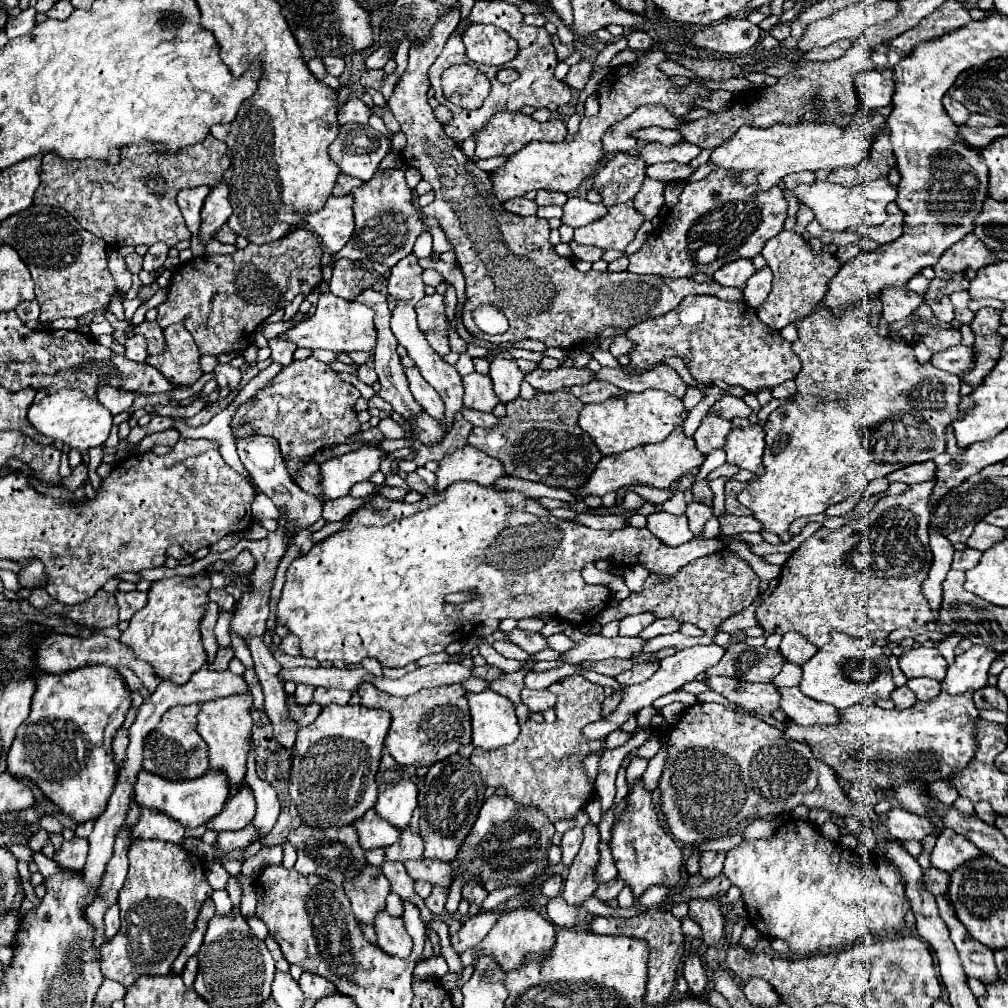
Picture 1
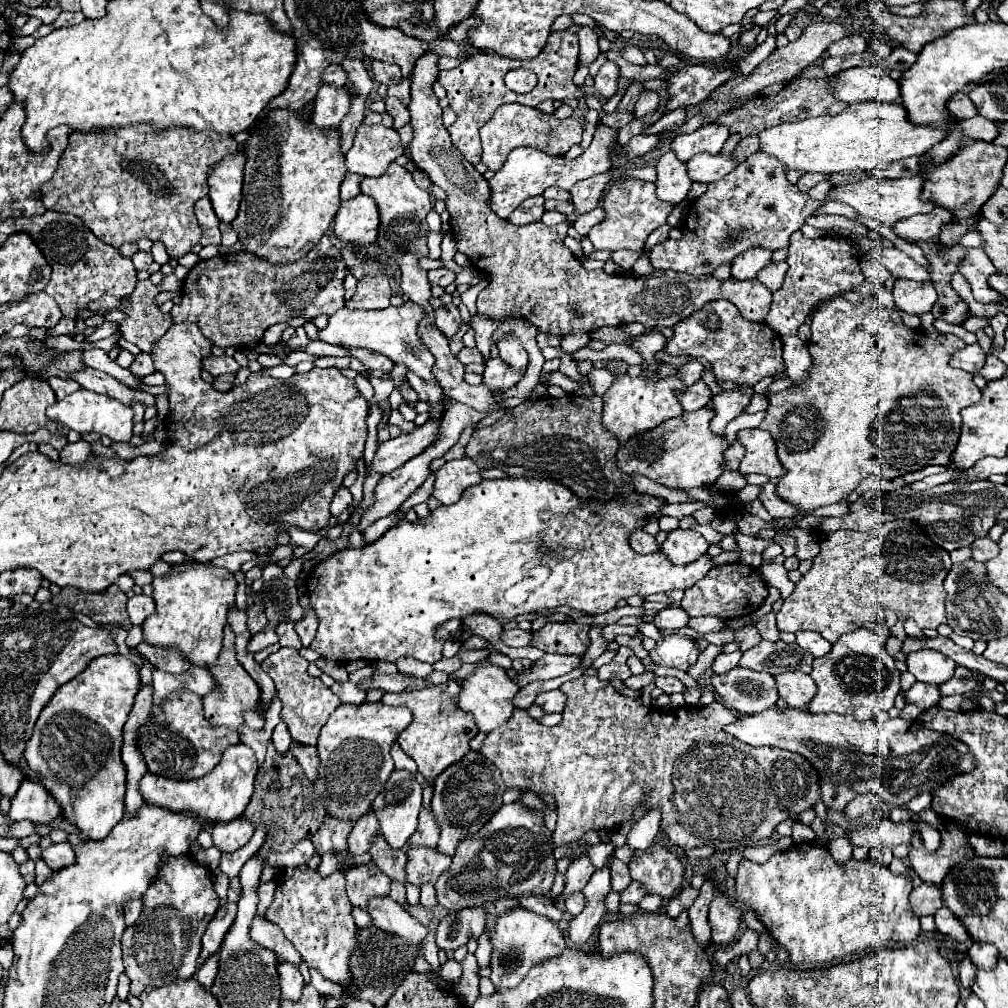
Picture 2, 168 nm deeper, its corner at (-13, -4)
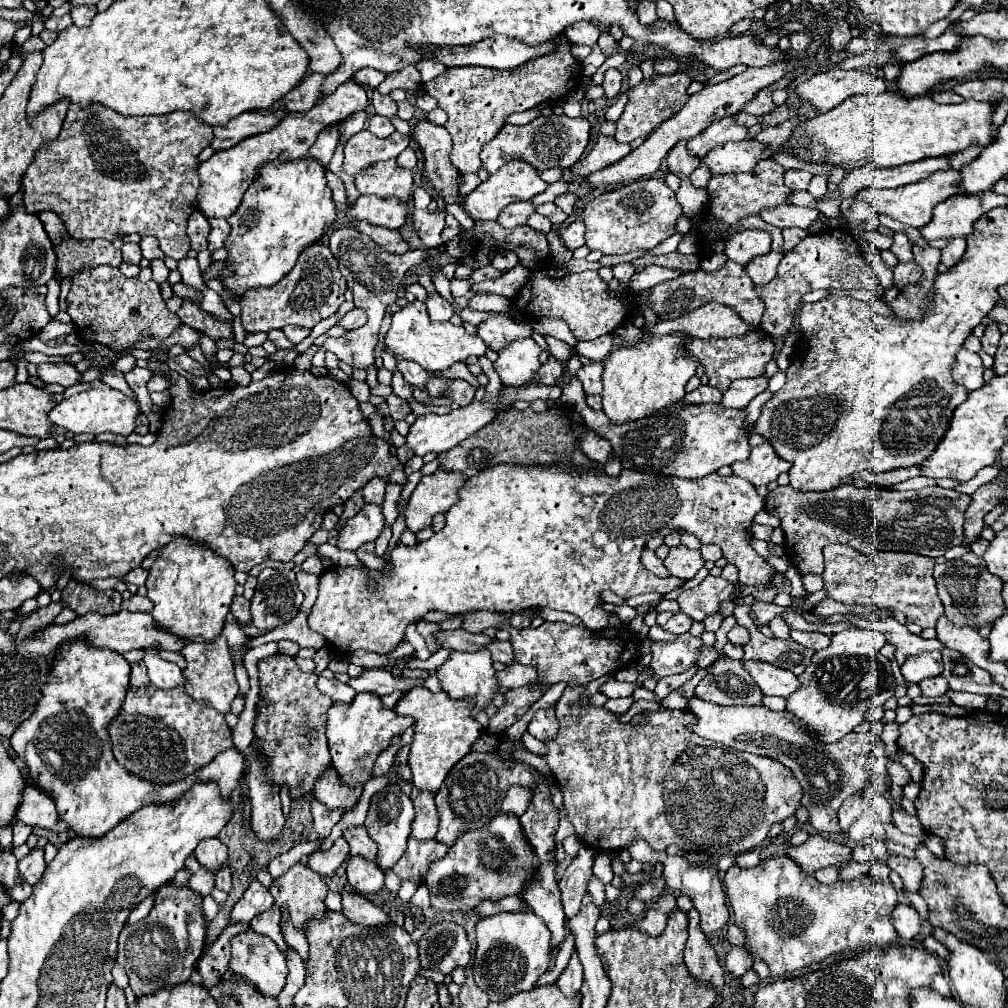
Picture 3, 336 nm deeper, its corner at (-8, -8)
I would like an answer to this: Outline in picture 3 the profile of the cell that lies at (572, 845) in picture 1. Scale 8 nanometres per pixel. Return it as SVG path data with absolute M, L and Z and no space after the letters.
M582 845L572 865L564 871L560 879L560 891L562 891L562 905L566 919L572 919L578 913L580 901L588 891L588 881L592 877L592 861L594 861L594 849Z

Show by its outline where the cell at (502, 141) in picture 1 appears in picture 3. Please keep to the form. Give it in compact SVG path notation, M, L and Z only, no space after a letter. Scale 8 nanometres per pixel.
M550 115L550 117L536 117L528 125L514 127L504 125L500 133L482 147L480 159L482 167L486 167L490 173L496 173L504 163L512 159L522 159L530 163L536 169L552 169L552 167L572 167L580 161L590 137L590 121L584 117L566 117L566 115Z

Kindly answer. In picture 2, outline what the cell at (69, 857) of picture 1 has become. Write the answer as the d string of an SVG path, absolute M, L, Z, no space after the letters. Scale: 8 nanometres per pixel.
M65 841L65 843L57 843L57 845L51 845L49 849L45 849L41 853L41 859L53 869L53 871L59 871L71 863L75 863L75 851L73 847Z

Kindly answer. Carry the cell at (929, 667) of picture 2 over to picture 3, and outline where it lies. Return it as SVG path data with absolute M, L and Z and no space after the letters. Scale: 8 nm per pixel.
M926 651L918 655L906 657L904 665L900 667L902 675L910 683L920 683L926 677L936 677L942 675L942 657L940 651Z

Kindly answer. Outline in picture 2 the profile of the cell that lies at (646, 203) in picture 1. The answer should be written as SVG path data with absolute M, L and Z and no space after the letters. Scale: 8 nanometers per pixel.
M667 151L657 163L657 197L665 203L681 203L687 197L691 187L691 179L685 171L685 163L681 163L673 151Z

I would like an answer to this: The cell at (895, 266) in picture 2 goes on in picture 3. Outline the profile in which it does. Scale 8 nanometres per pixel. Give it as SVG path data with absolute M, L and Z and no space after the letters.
M894 233L894 245L890 251L898 257L898 261L912 261L912 245L904 233Z

